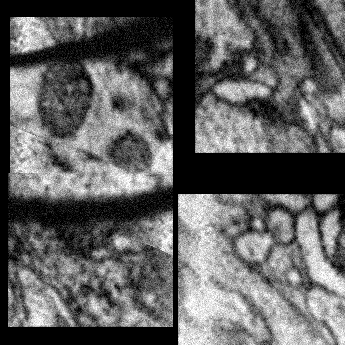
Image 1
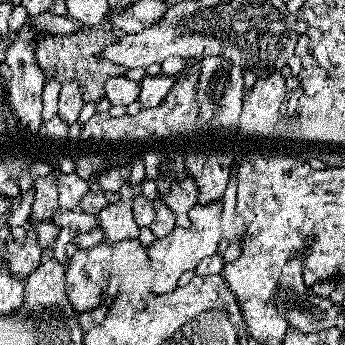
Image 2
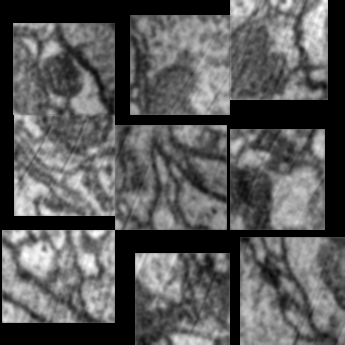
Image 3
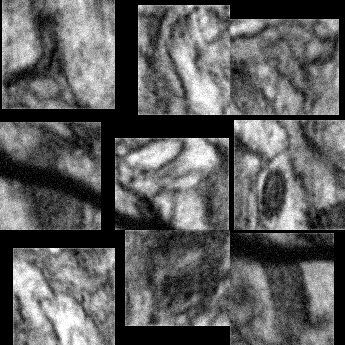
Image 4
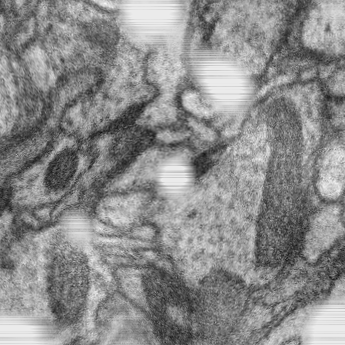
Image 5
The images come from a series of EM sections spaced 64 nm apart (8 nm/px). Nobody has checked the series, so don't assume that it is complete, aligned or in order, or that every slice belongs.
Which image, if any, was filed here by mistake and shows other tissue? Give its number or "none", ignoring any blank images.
2

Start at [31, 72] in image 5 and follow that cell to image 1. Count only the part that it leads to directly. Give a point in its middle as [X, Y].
[255, 249]

